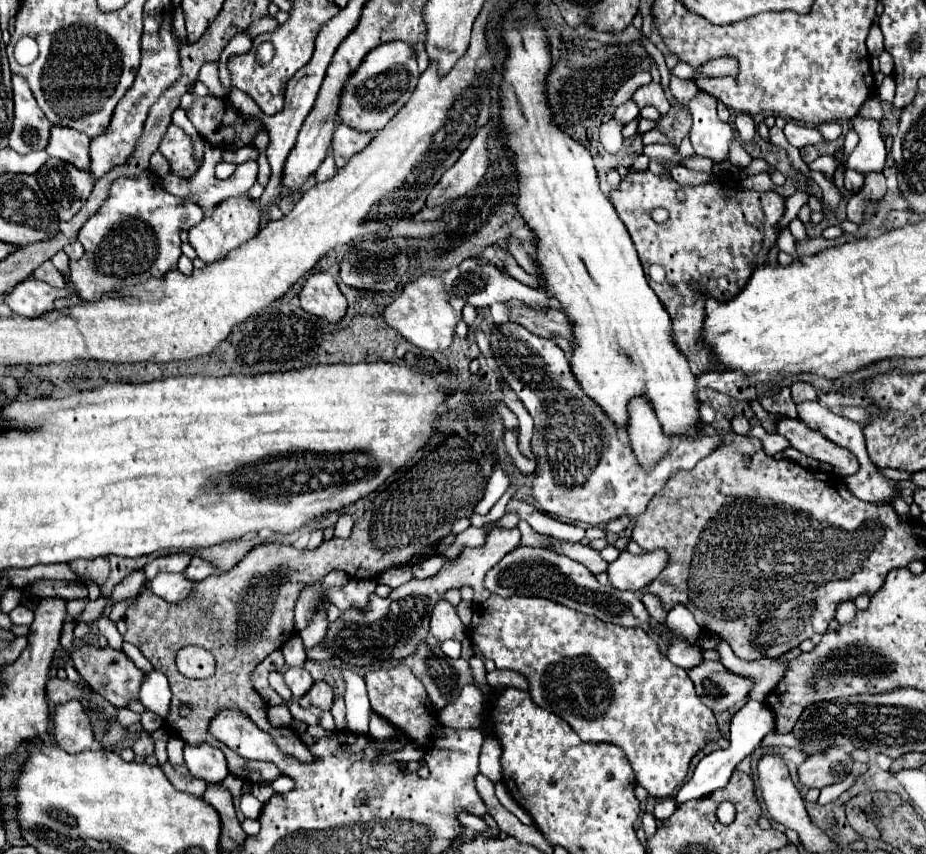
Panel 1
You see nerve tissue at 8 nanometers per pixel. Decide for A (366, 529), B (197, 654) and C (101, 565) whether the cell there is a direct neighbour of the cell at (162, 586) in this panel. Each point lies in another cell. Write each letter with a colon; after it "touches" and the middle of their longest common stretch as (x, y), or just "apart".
A: touches (166, 600)
B: apart
C: apart

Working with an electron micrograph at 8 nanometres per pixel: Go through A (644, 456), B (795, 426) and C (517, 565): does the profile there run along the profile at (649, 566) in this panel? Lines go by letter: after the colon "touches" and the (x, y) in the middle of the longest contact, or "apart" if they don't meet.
A: apart
B: apart
C: touches (621, 589)

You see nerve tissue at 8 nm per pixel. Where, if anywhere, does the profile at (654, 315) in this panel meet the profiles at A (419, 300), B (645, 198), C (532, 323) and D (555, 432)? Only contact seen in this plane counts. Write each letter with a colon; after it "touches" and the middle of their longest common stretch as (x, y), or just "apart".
A: touches (547, 294)
B: touches (670, 319)
C: touches (567, 317)
D: touches (590, 398)

